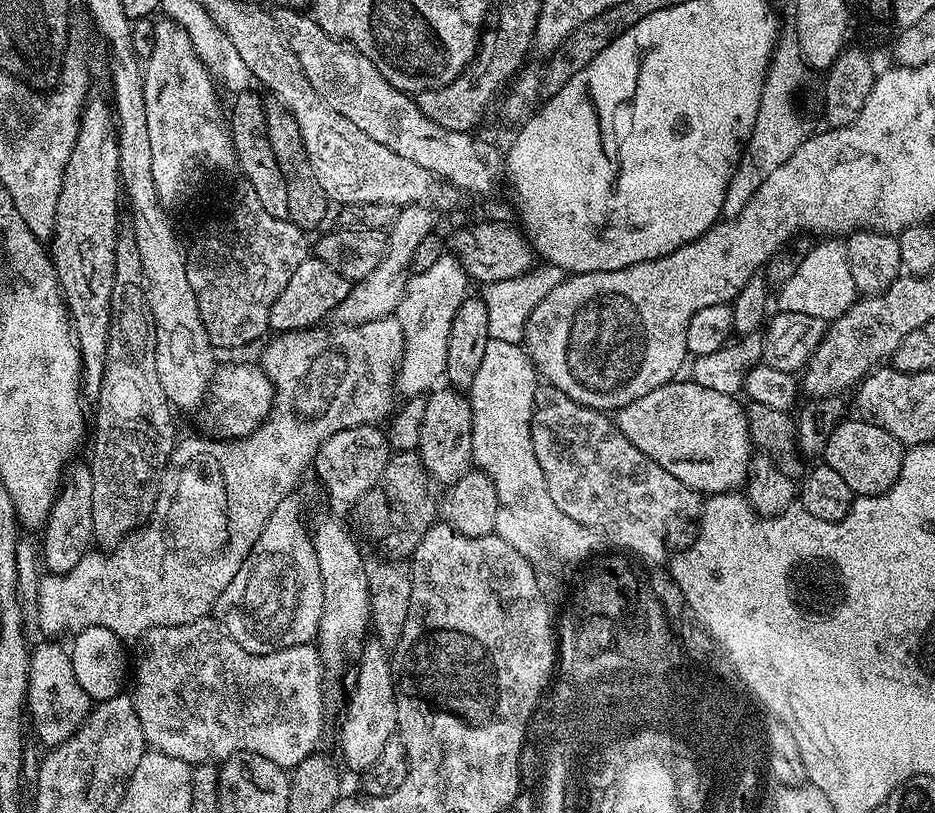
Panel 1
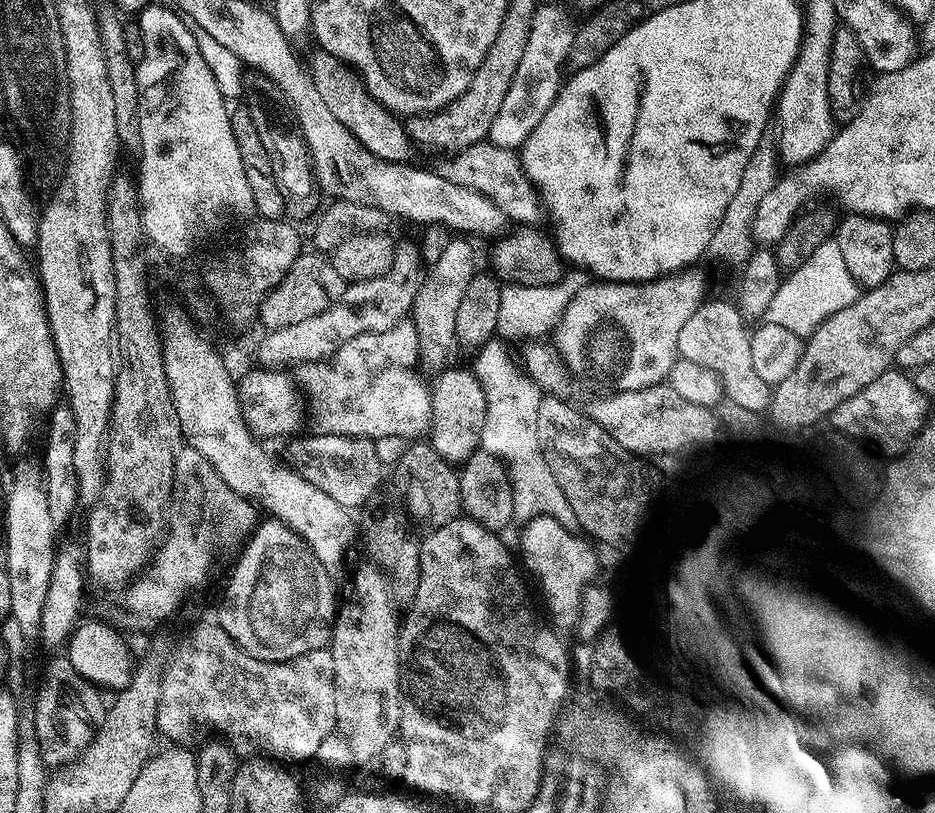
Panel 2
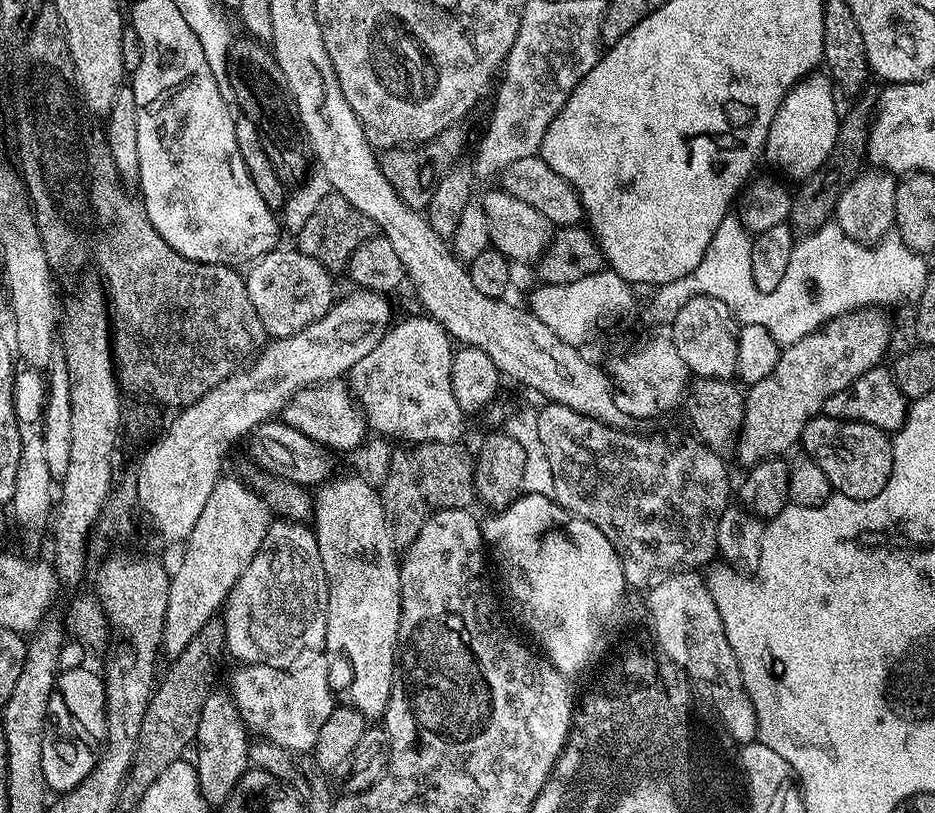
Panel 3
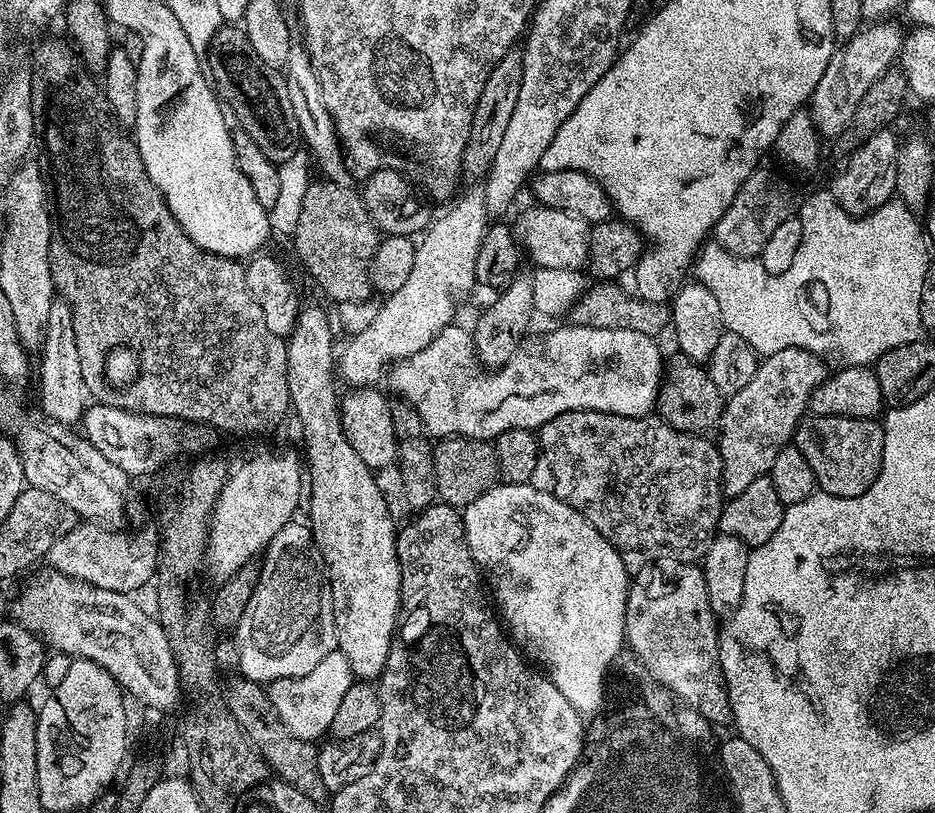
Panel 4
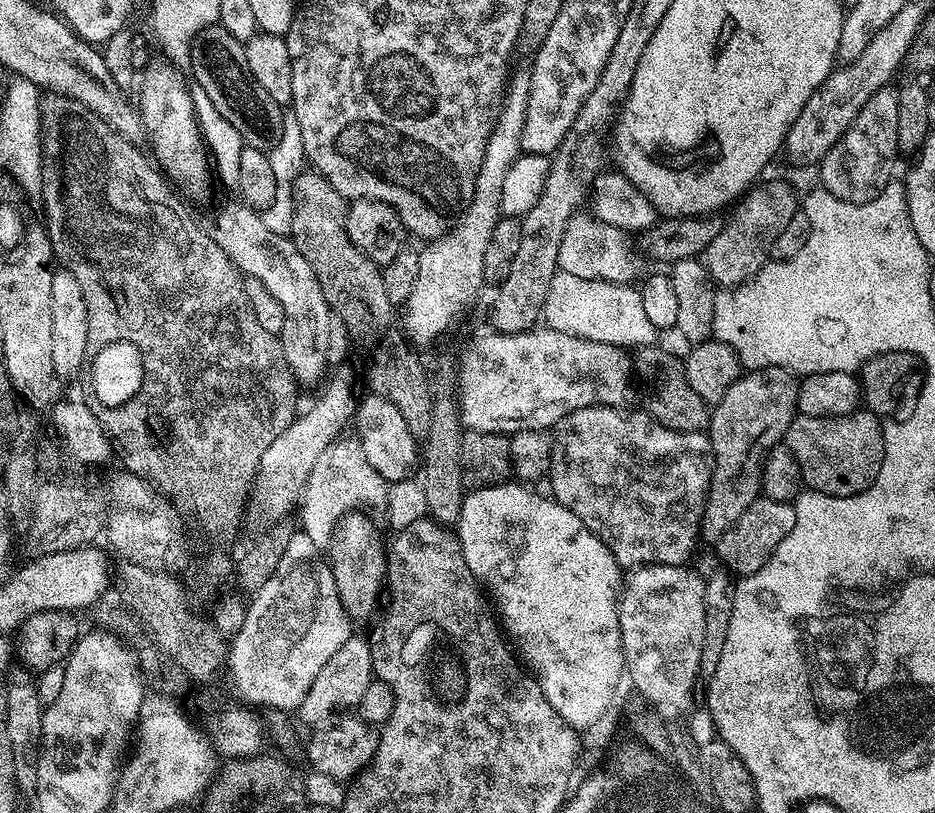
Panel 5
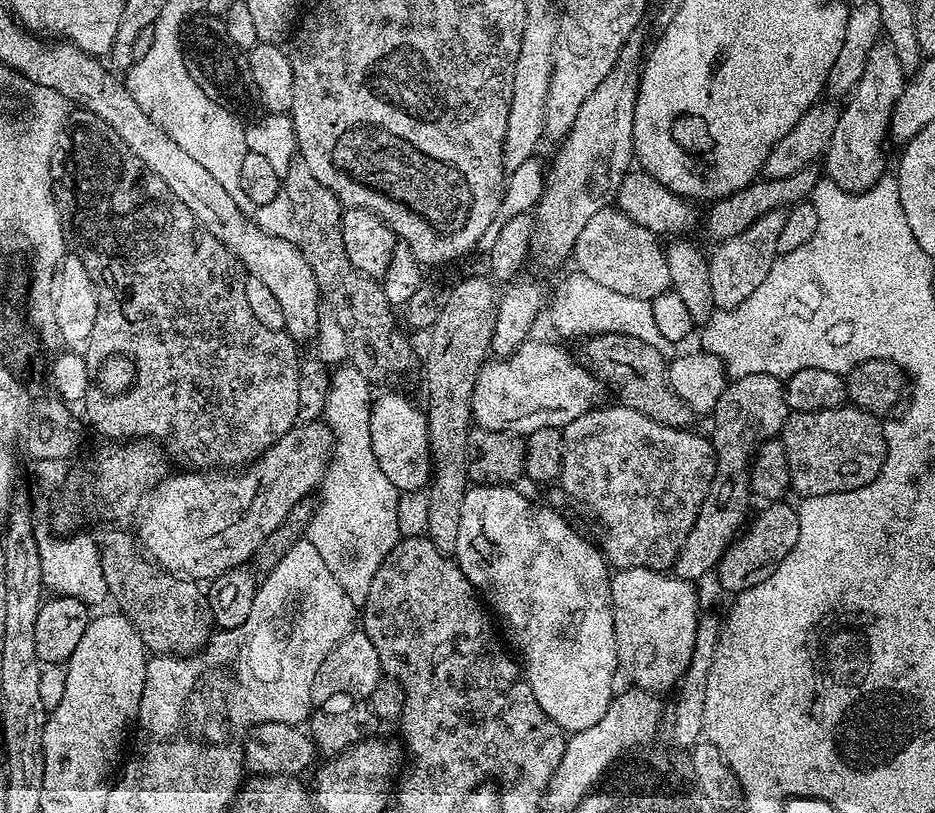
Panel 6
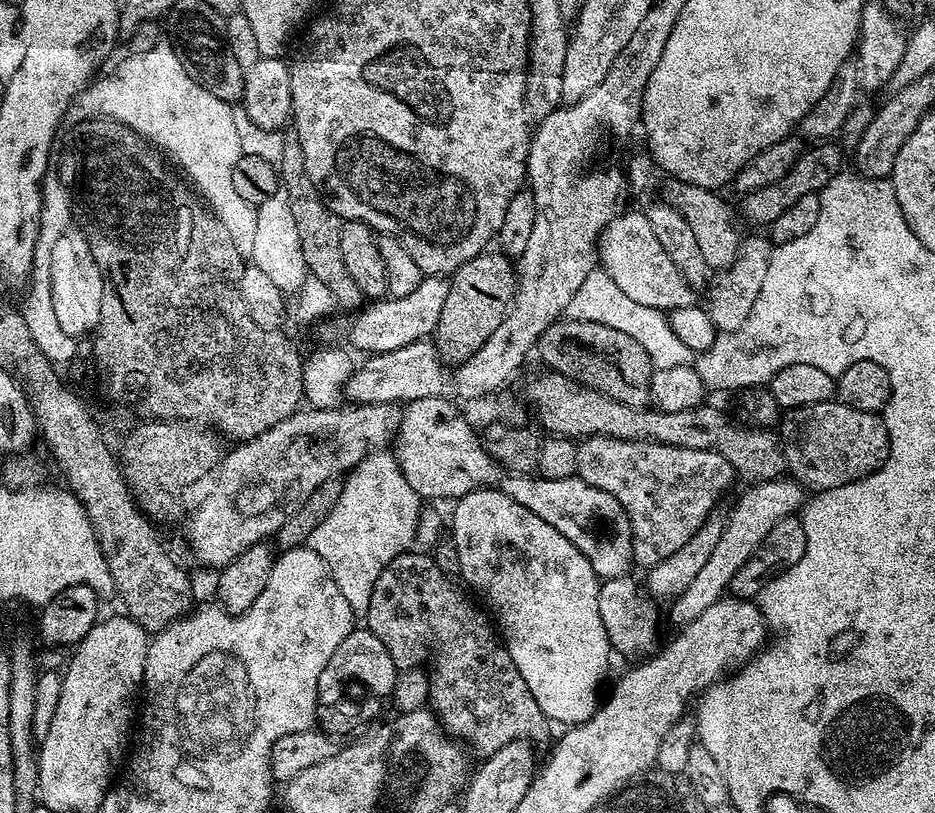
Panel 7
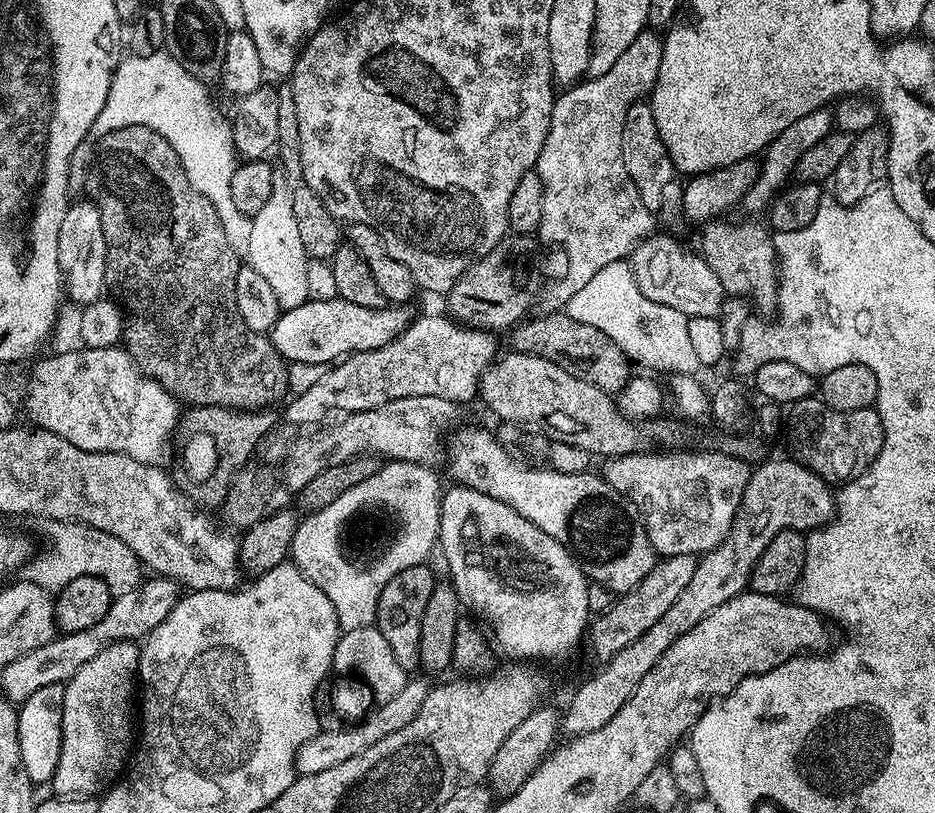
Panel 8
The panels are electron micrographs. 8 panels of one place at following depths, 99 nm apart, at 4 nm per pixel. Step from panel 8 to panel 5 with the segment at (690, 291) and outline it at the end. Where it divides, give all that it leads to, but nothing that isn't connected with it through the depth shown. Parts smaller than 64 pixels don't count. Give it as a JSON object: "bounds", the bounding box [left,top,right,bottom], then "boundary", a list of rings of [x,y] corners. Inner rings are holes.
{"bounds":[559,214,634,285],"boundary":[[[573,214],[570,222],[566,226],[566,230],[562,234],[562,242],[560,243],[560,262],[559,271],[566,274],[574,274],[575,277],[607,280],[610,283],[627,285],[632,279],[632,252],[634,256],[634,248],[628,245],[629,237],[621,232],[619,228],[610,226],[606,222],[602,222],[598,217],[585,214]]]}

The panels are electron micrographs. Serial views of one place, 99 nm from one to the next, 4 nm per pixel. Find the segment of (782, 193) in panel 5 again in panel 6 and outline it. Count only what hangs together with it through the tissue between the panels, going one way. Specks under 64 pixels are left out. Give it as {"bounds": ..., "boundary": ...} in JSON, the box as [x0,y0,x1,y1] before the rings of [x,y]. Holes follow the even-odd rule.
{"bounds":[708,210,785,311],"boundary":[[[782,210],[770,211],[734,238],[721,240],[715,245],[716,250],[709,255],[708,269],[711,294],[717,309],[728,311],[737,308],[769,274],[770,266],[778,255],[777,244],[785,218]]]}

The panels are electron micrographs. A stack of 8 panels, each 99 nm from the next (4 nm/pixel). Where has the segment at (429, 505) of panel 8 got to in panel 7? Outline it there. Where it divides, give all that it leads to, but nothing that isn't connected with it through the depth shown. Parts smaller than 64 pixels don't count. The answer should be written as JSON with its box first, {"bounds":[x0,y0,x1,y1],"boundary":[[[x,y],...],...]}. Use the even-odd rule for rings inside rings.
{"bounds":[307,450,422,613],"boundary":[[[372,450],[343,477],[344,485],[326,522],[310,534],[307,547],[313,548],[326,562],[338,590],[342,590],[353,613],[367,613],[370,594],[378,574],[395,556],[413,547],[422,511],[420,495],[410,488],[410,482],[397,466],[396,459],[384,450]]]}

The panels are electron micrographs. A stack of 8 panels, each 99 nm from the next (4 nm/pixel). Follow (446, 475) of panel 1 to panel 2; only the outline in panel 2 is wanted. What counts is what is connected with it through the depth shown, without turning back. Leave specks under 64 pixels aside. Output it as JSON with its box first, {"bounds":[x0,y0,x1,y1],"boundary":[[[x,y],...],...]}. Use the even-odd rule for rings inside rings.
{"bounds":[430,367,486,462],"boundary":[[[445,367],[440,377],[431,381],[432,427],[430,443],[447,460],[463,462],[480,448],[482,426],[486,423],[486,394],[475,371],[468,368]]]}

